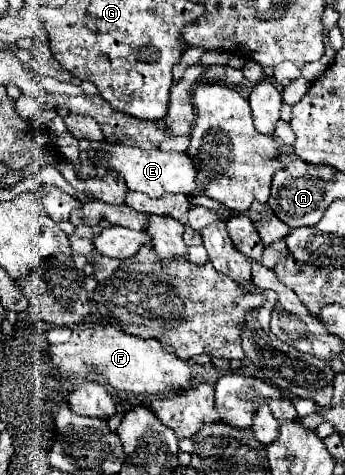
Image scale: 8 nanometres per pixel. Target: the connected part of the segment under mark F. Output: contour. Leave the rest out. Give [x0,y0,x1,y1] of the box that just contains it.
[47,325,193,395]

